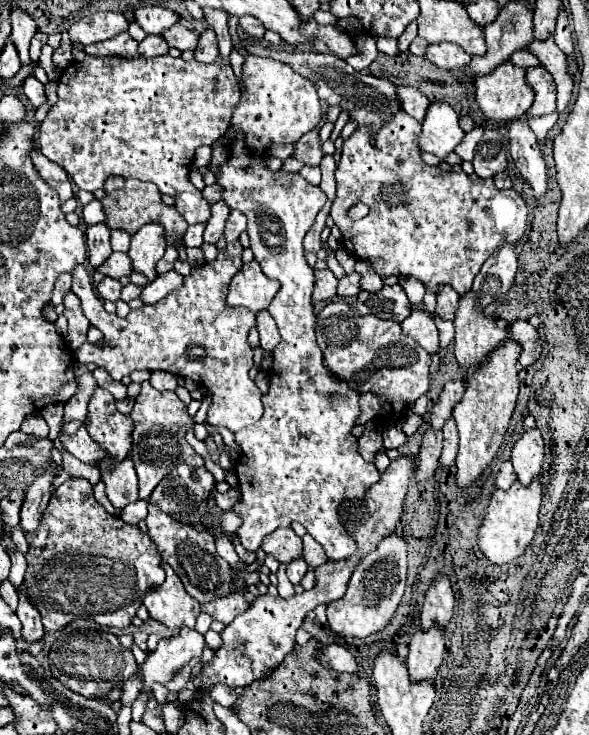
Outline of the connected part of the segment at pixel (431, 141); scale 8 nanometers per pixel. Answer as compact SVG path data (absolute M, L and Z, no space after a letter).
M430 103L422 121L422 133L418 135L418 147L444 159L462 139L464 131L458 125L456 111L448 103Z

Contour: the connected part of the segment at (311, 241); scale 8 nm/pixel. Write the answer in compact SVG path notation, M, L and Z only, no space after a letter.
M330 201L320 209L320 213L316 215L316 221L314 221L314 225L312 225L312 229L306 233L306 237L304 237L304 249L306 251L318 251L320 249L320 231L324 229L324 225L326 225L326 217L328 217L328 211L330 211Z

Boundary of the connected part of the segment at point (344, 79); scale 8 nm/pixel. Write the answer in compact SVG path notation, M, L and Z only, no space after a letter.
M242 39L242 47L250 55L270 57L270 59L290 65L296 73L300 73L308 81L316 83L316 89L318 89L318 95L322 101L326 101L328 105L342 105L342 109L350 111L358 123L368 123L368 127L380 127L380 123L386 123L400 109L400 105L396 103L396 87L388 79L356 73L348 63L340 63L340 59L332 59L332 55L328 55L328 53L274 51L260 43L248 41L248 39Z

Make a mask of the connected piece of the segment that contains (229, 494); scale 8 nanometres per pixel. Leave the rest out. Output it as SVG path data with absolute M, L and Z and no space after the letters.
M230 489L226 493L219 493L214 490L211 495L211 499L214 500L215 505L224 511L231 510L239 498L240 493L236 489Z

